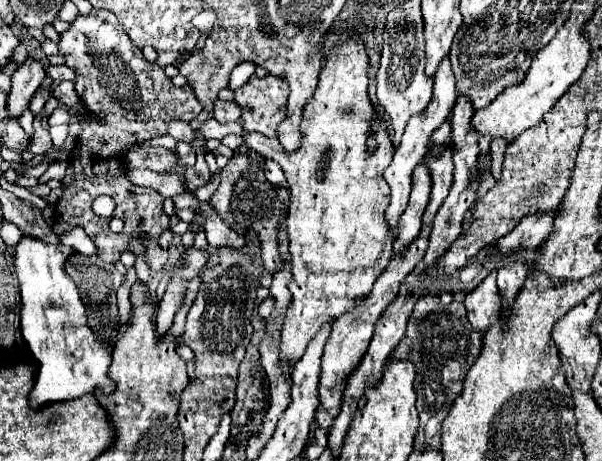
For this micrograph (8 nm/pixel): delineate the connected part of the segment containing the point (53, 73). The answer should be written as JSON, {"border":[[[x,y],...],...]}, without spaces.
{"border":[[[57,65],[57,67],[49,67],[47,69],[49,71],[49,77],[51,79],[57,79],[57,81],[65,81],[65,79],[69,79],[69,81],[73,81],[73,77],[75,77],[75,73],[67,67],[67,65]]]}

